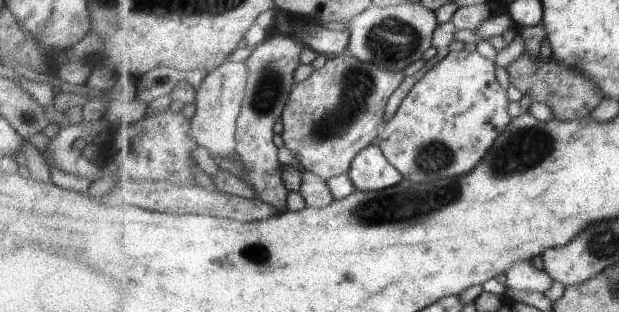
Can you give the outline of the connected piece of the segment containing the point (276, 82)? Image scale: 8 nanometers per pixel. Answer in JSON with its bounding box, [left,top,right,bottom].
[237,34,305,212]

